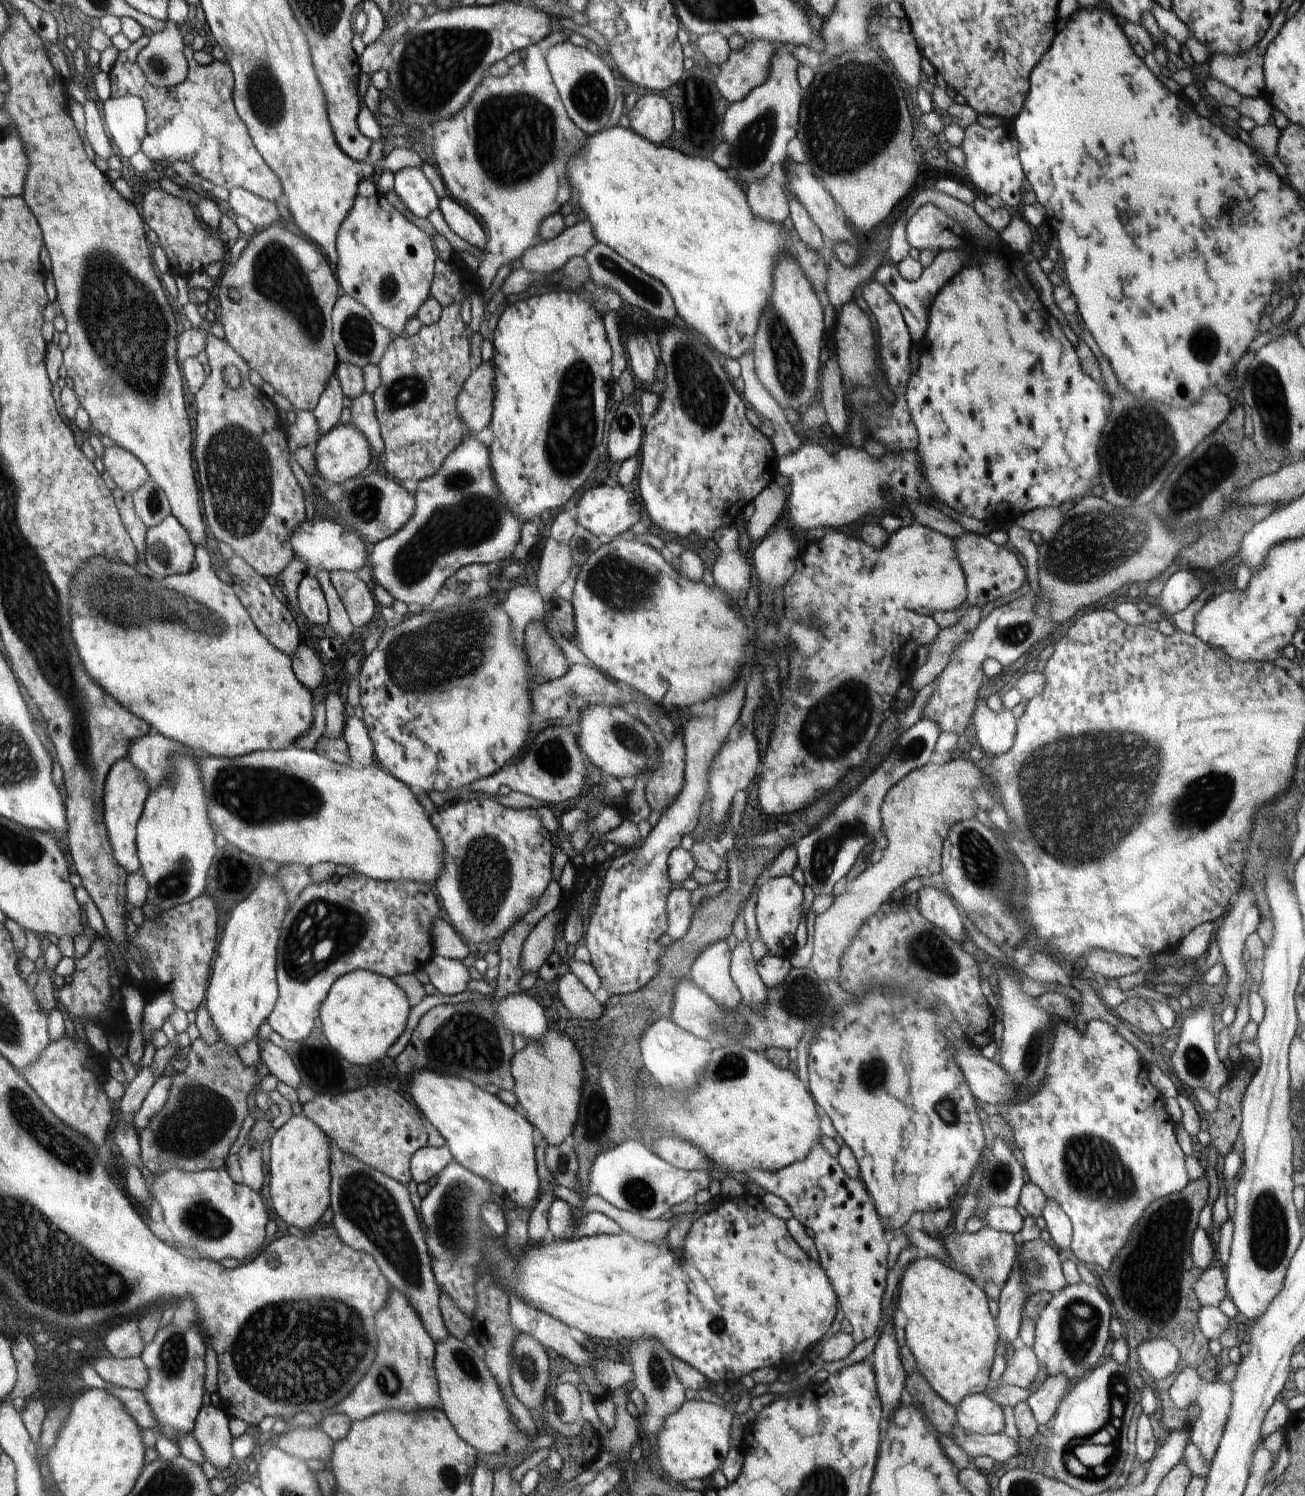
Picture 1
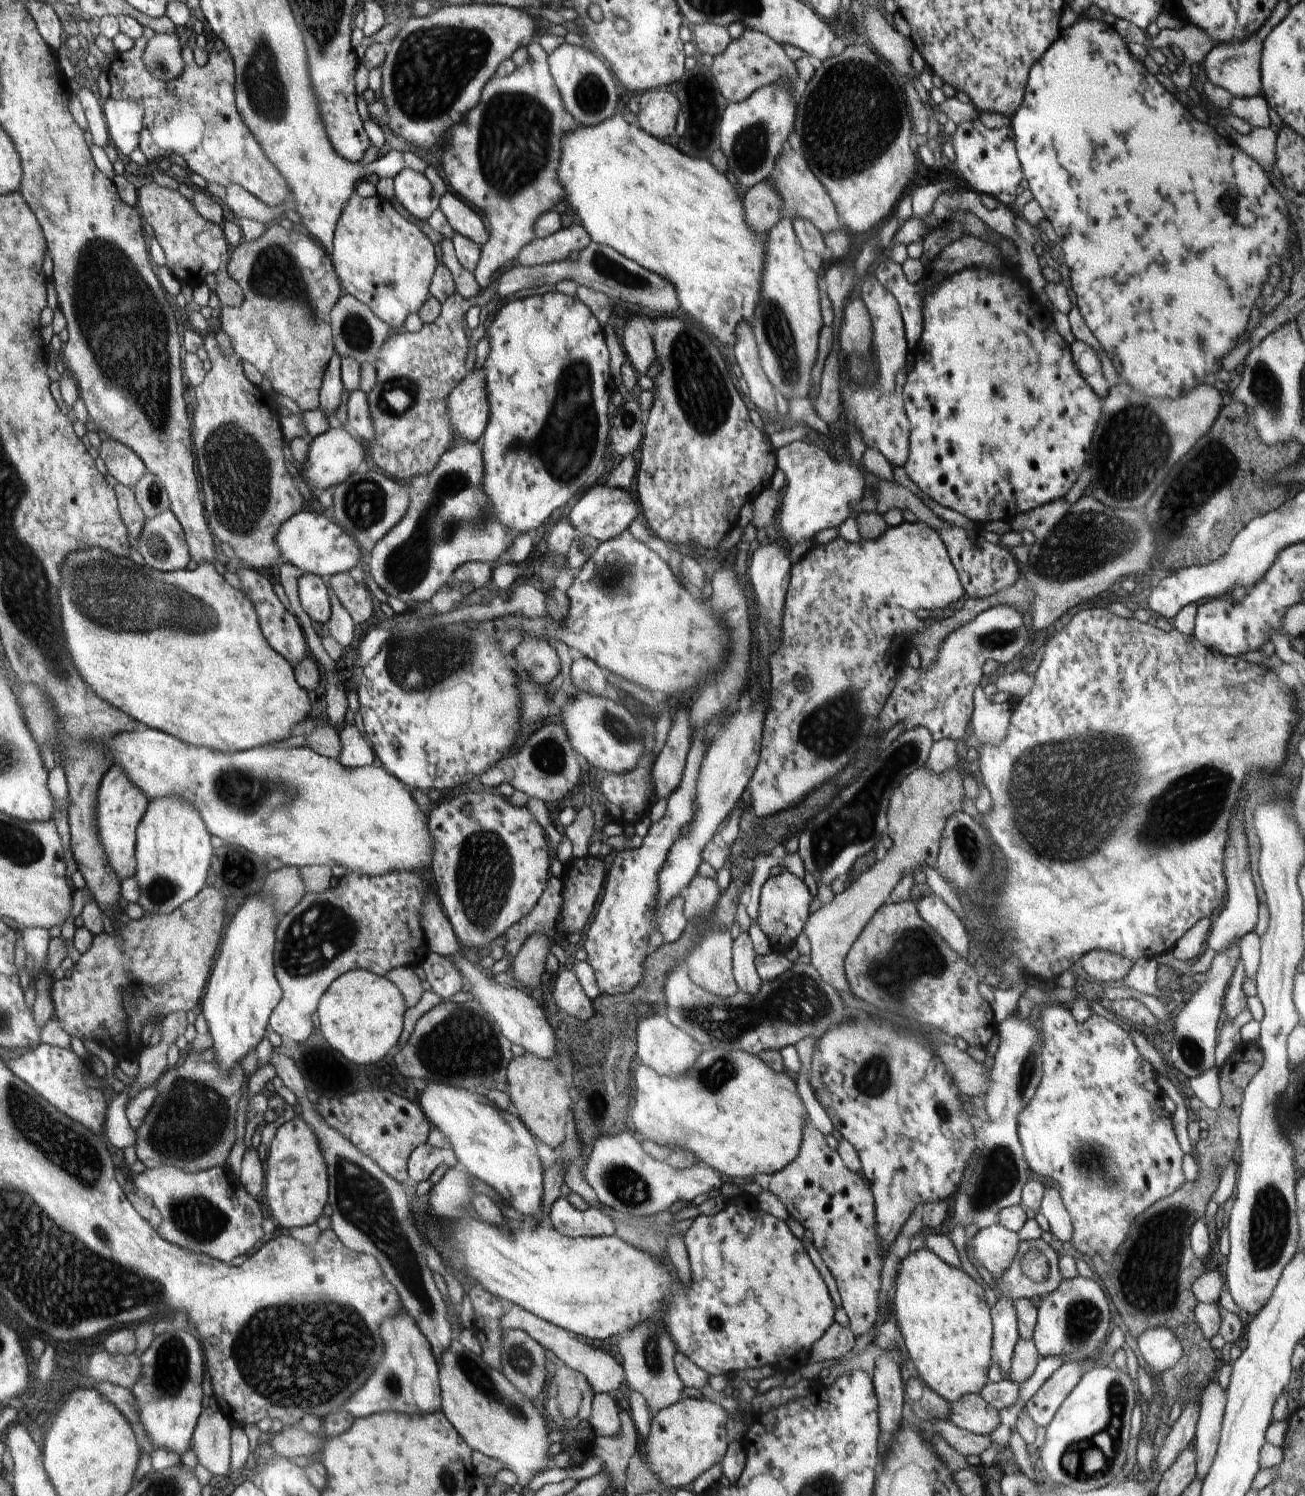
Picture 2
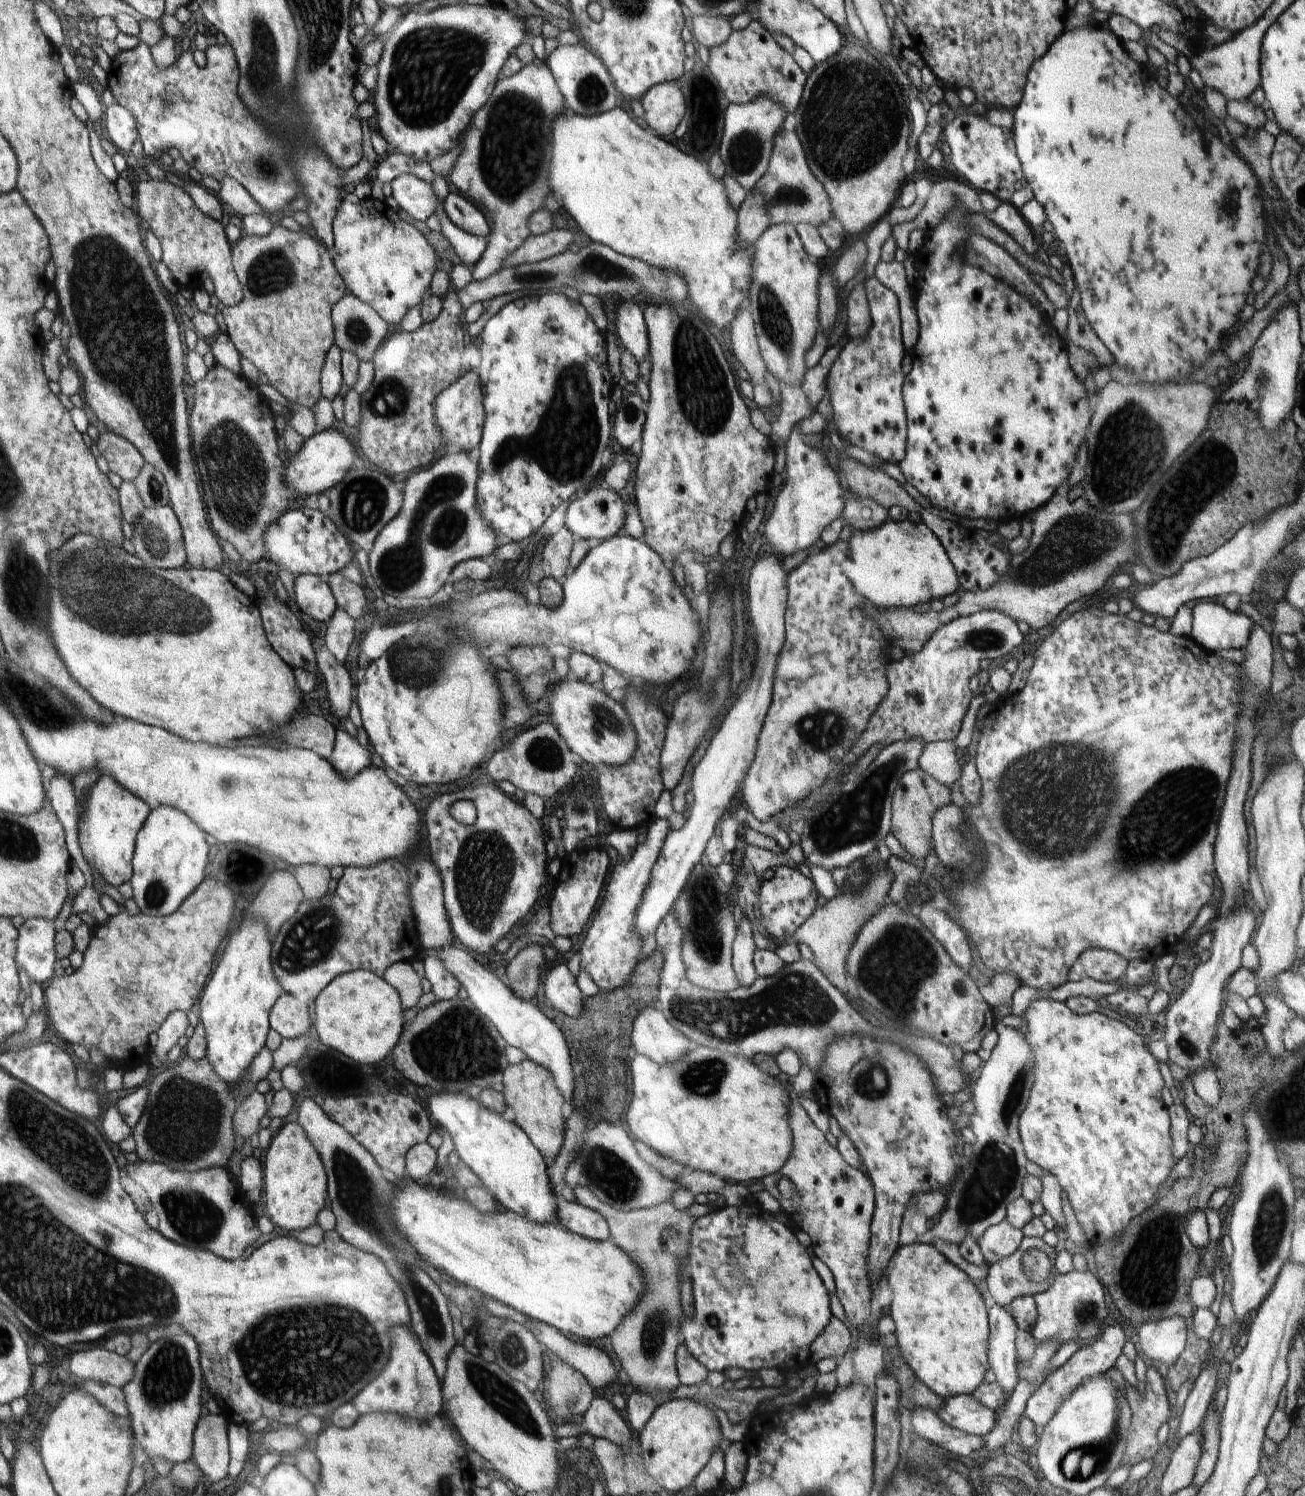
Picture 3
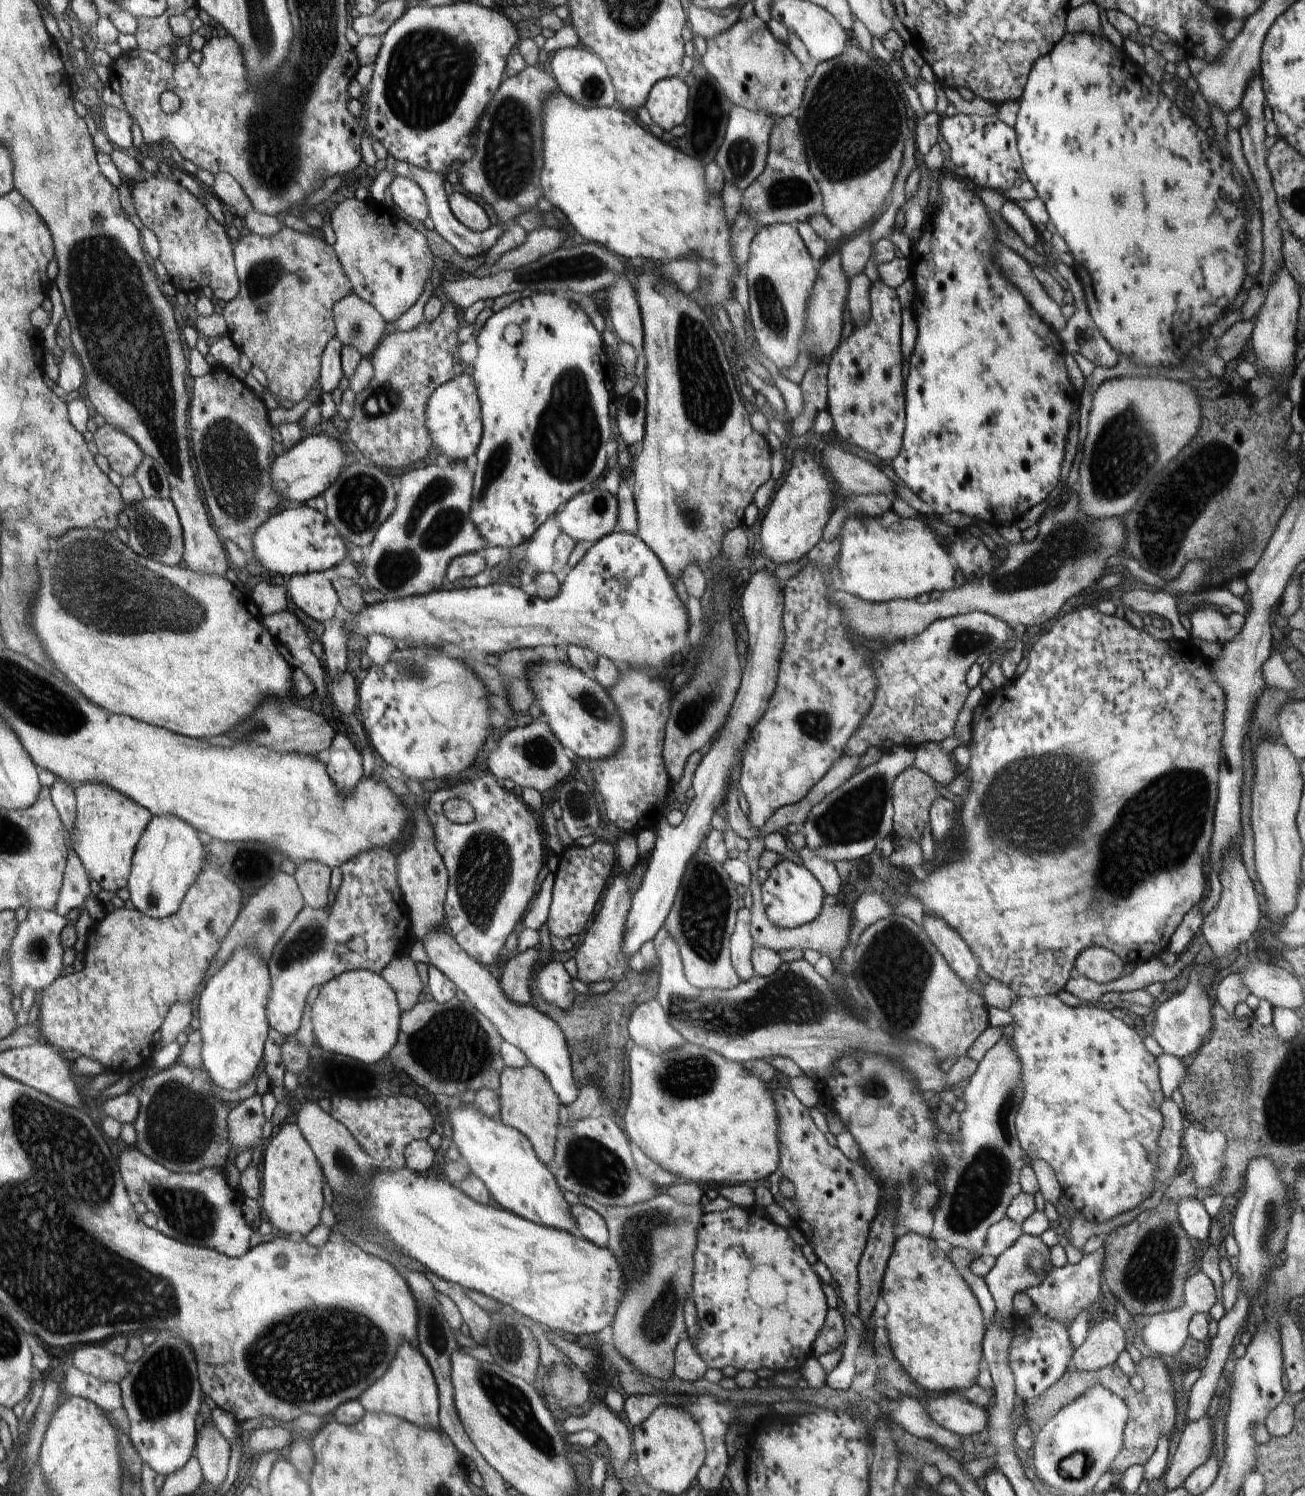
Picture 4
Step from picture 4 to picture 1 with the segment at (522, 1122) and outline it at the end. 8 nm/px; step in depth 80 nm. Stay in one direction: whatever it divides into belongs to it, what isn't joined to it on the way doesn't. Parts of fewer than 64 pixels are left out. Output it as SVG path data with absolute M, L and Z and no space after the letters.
M548 1027L546 1044L541 1045L538 1041L532 1041L528 1042L522 1050L515 1051L511 1060L511 1075L515 1080L515 1087L512 1091L520 1106L525 1110L524 1116L533 1126L538 1127L543 1132L547 1144L558 1146L569 1139L577 1121L583 1087L582 1057L572 1039L564 1033Z

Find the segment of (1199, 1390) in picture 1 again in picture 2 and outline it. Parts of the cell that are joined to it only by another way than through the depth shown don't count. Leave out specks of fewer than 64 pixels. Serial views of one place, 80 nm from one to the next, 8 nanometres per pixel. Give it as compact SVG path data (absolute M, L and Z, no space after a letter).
M1213 1379L1200 1395L1202 1408L1196 1424L1192 1445L1197 1455L1197 1477L1204 1480L1214 1463L1221 1438L1222 1420L1226 1407L1226 1392Z

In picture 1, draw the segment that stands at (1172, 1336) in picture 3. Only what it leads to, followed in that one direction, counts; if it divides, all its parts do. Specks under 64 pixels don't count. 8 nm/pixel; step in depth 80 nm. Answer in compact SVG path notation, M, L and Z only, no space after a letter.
M1166 1338L1144 1340L1136 1349L1136 1359L1156 1381L1170 1377L1178 1368L1180 1352Z

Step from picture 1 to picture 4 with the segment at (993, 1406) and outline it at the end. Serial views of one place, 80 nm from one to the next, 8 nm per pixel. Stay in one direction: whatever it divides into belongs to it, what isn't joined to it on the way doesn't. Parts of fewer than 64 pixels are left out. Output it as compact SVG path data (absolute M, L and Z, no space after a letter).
M960 1391L929 1398L924 1408L933 1421L961 1437L980 1434L988 1426L987 1410L970 1402Z

